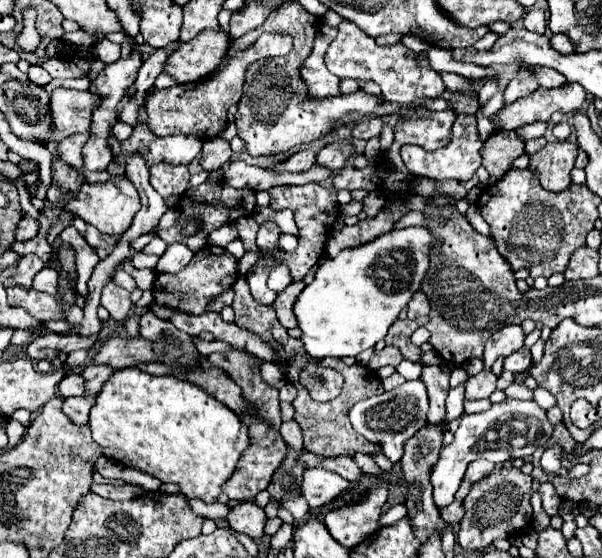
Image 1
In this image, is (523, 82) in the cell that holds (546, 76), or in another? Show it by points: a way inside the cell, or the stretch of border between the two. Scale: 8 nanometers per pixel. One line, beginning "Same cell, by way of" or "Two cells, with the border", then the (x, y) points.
Two cells, with the border (521, 69), (527, 69), (539, 81), (540, 85)

